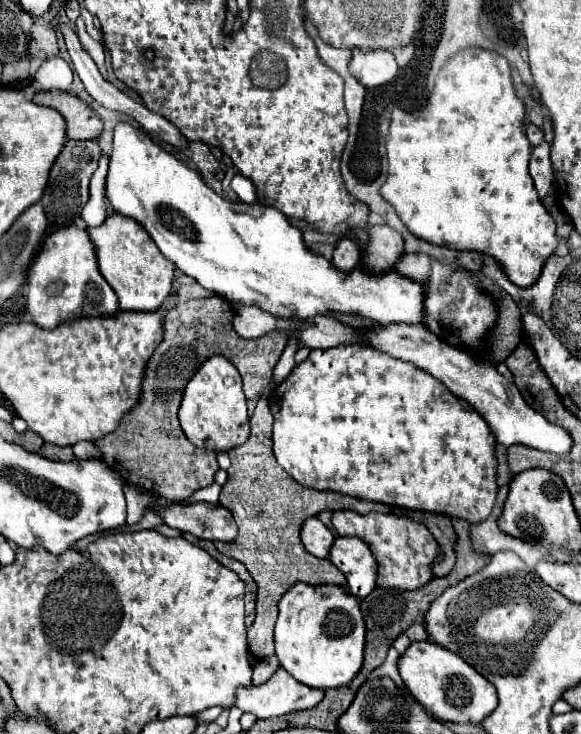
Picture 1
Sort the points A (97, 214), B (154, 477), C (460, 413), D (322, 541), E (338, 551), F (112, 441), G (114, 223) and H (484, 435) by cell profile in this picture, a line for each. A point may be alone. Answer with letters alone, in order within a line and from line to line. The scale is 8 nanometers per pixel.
A
B F
C H
D
E
G

